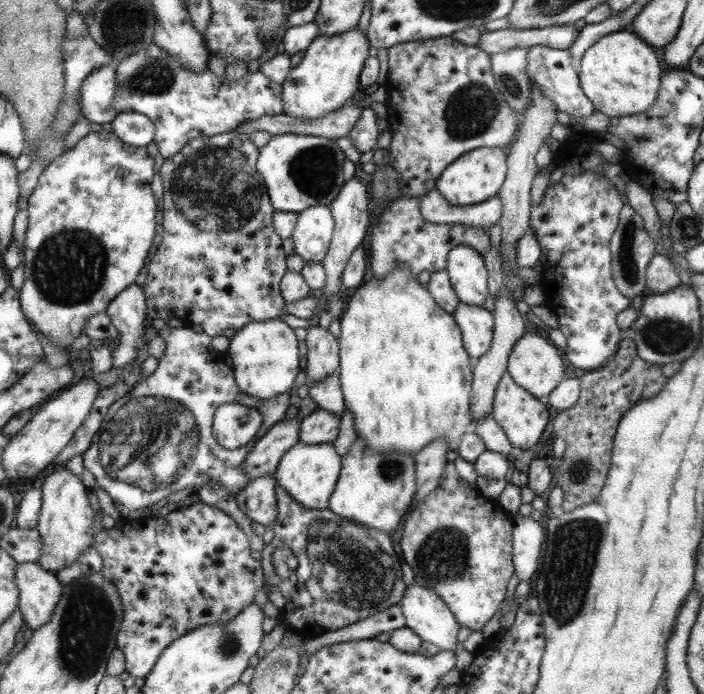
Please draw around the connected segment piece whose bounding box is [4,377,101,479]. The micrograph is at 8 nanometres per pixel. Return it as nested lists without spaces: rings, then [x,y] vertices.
[[[94,377],[86,378],[78,384],[71,384],[41,404],[34,416],[10,438],[9,446],[6,446],[4,465],[9,478],[32,478],[48,464],[54,463],[58,454],[73,441],[74,434],[89,417],[100,392],[100,384]]]

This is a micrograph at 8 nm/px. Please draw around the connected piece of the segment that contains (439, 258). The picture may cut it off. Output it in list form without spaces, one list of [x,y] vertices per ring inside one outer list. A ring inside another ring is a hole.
[[[400,196],[393,201],[392,208],[383,209],[379,222],[370,227],[366,246],[370,260],[370,270],[376,278],[386,278],[391,272],[405,266],[412,270],[413,278],[424,281],[426,275],[446,268],[449,252],[460,244],[482,251],[490,250],[488,230],[483,227],[463,224],[434,224],[428,222],[420,210],[421,200],[416,197]]]

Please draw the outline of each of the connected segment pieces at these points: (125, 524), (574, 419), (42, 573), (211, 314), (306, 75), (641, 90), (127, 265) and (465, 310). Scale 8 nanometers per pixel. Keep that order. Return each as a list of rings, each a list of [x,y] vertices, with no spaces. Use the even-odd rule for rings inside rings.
[[[208,502],[183,505],[163,517],[123,517],[111,529],[96,534],[93,547],[102,559],[101,575],[118,588],[124,605],[124,620],[117,634],[117,648],[124,653],[125,671],[144,678],[153,670],[158,657],[183,634],[199,626],[222,624],[236,618],[254,603],[256,592],[264,589],[260,561],[250,556],[250,543],[234,515],[210,506]]]
[[[631,337],[622,340],[621,346],[618,346],[618,352],[614,353],[614,358],[602,370],[578,372],[578,376],[581,378],[581,393],[578,402],[572,408],[560,410],[552,424],[556,438],[562,438],[566,443],[565,452],[561,458],[562,464],[554,476],[554,486],[560,486],[564,493],[559,512],[571,512],[582,505],[590,505],[597,500],[608,480],[609,470],[612,466],[613,444],[616,441],[617,428],[621,418],[637,402],[656,397],[669,382],[662,366],[654,365],[654,363],[641,358],[637,344]]]
[[[37,562],[17,565],[17,586],[21,589],[18,610],[24,615],[28,628],[36,631],[53,617],[61,597],[64,596],[64,586],[56,580],[54,574],[38,566]]]
[[[230,131],[224,134],[215,134],[211,137],[193,139],[180,153],[175,154],[172,158],[166,158],[164,161],[159,172],[164,189],[162,200],[163,241],[148,264],[146,279],[142,285],[142,289],[149,298],[149,316],[152,320],[162,318],[162,320],[168,322],[170,318],[179,318],[186,325],[200,326],[206,335],[225,336],[232,339],[238,331],[252,322],[262,322],[284,316],[287,303],[281,294],[281,281],[285,276],[284,272],[286,272],[286,254],[282,252],[282,238],[278,238],[276,227],[273,225],[275,207],[269,197],[265,179],[257,170],[257,158],[259,156],[260,148],[248,134]]]
[[[359,28],[340,36],[318,35],[303,51],[302,59],[291,68],[281,84],[284,87],[284,113],[292,118],[322,118],[347,105],[357,95],[361,86],[361,70],[368,60],[370,42]]]
[[[613,32],[600,38],[584,53],[579,69],[579,83],[584,95],[601,116],[642,115],[660,97],[660,78],[663,76],[658,56],[645,39],[640,40],[640,36],[630,32]]]
[[[102,129],[95,132],[90,131],[80,142],[76,143],[73,148],[68,148],[60,157],[52,160],[47,169],[38,177],[38,184],[34,187],[32,194],[28,198],[27,214],[28,226],[24,239],[24,283],[20,288],[21,310],[25,312],[26,319],[30,319],[32,326],[36,328],[40,334],[43,334],[48,342],[60,349],[68,350],[72,354],[72,341],[80,337],[86,327],[86,323],[98,314],[107,313],[109,306],[114,299],[123,293],[129,286],[132,286],[140,274],[140,270],[146,264],[148,252],[152,248],[152,240],[156,236],[156,212],[158,212],[158,204],[156,198],[152,196],[150,190],[150,182],[154,178],[154,160],[148,156],[146,147],[130,146],[130,143],[121,141],[113,131],[108,132]]]
[[[460,303],[453,316],[465,336],[465,350],[470,358],[478,360],[489,353],[494,337],[493,313],[480,306]]]

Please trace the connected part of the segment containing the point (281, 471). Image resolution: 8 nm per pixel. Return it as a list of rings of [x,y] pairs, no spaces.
[[[298,442],[289,452],[281,458],[277,466],[277,472],[273,474],[277,484],[284,487],[286,491],[302,506],[312,510],[324,510],[329,508],[330,497],[341,476],[341,456],[336,449],[329,444],[310,445]]]

